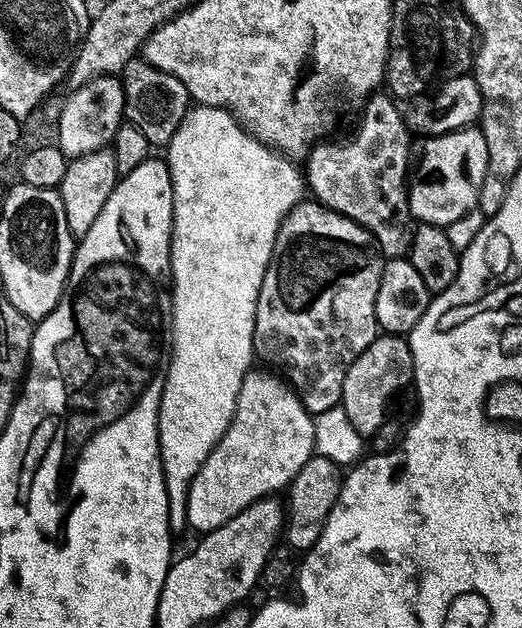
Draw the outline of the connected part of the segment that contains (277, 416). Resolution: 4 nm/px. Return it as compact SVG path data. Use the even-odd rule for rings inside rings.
M249 372L243 378L237 408L225 436L209 452L201 472L189 488L187 501L187 524L193 531L206 532L215 530L223 522L228 522L237 512L244 510L250 502L258 498L276 495L279 489L290 487L291 481L301 472L301 468L315 454L315 420L312 414L303 407L298 394L282 377L271 374Z

